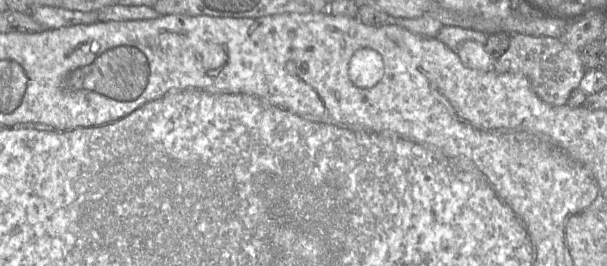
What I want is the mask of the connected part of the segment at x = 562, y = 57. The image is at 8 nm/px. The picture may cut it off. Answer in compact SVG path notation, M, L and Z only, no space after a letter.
M512 34L510 44L503 55L493 63L493 70L499 74L518 73L524 75L533 92L545 103L554 106L565 105L572 91L586 72L580 53L567 47L558 38Z

